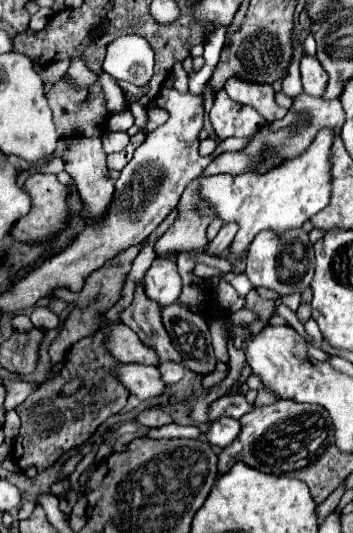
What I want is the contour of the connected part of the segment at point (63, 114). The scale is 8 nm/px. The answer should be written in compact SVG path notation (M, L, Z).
M60 77L52 89L46 93L48 97L48 105L54 113L54 123L56 129L62 137L100 137L102 133L106 133L106 125L108 125L108 109L104 105L104 93L100 83L88 85L88 87L74 87L68 83L68 77Z

